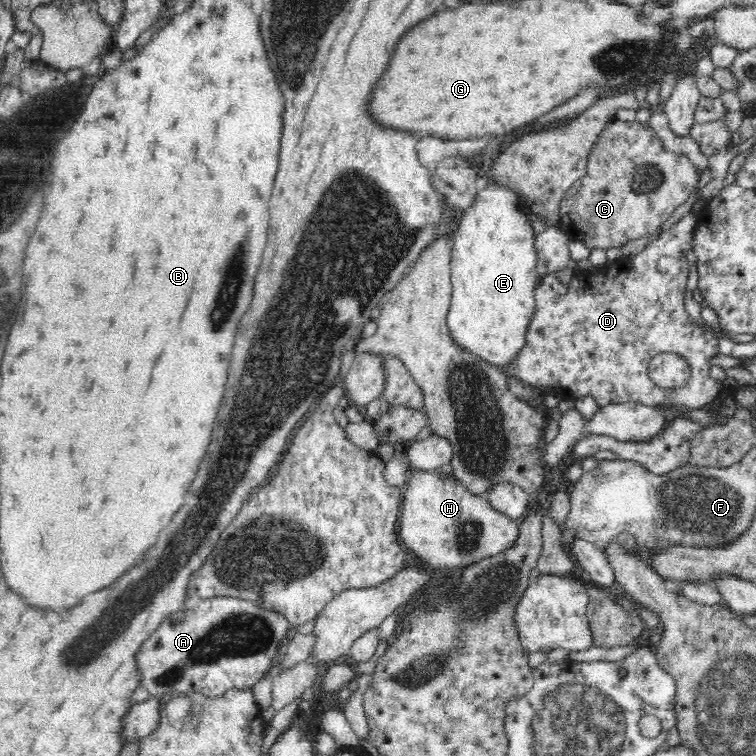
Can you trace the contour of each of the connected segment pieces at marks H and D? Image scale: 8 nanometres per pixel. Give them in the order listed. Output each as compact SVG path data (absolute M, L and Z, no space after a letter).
M411 470L402 488L396 529L403 548L439 572L461 569L506 550L518 536L518 525L519 522L496 510L487 498L468 491L452 474Z
M687 214L671 226L670 232L661 232L658 239L635 256L622 255L616 261L604 267L594 267L589 272L578 270L567 285L550 272L540 278L535 290L535 313L528 329L528 346L514 364L516 377L532 387L538 386L548 393L557 393L572 402L592 393L596 395L600 407L610 402L631 401L654 408L670 401L671 396L667 396L666 391L660 390L649 378L647 367L651 358L670 353L686 358L692 371L692 380L686 388L672 393L672 399L692 409L708 403L721 388L721 384L717 384L710 376L707 362L707 358L720 353L720 338L712 329L702 331L684 309L684 292L689 289L689 273L683 252L691 249L696 216Z

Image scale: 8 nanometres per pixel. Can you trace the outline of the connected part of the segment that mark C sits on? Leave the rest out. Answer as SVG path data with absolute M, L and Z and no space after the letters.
M613 119L608 121L597 138L597 147L588 155L586 170L574 180L562 194L558 204L558 223L571 240L580 240L590 249L598 247L620 247L630 239L657 234L676 208L688 202L700 175L688 154L676 153L676 150L664 150L664 142L651 127L633 122Z

